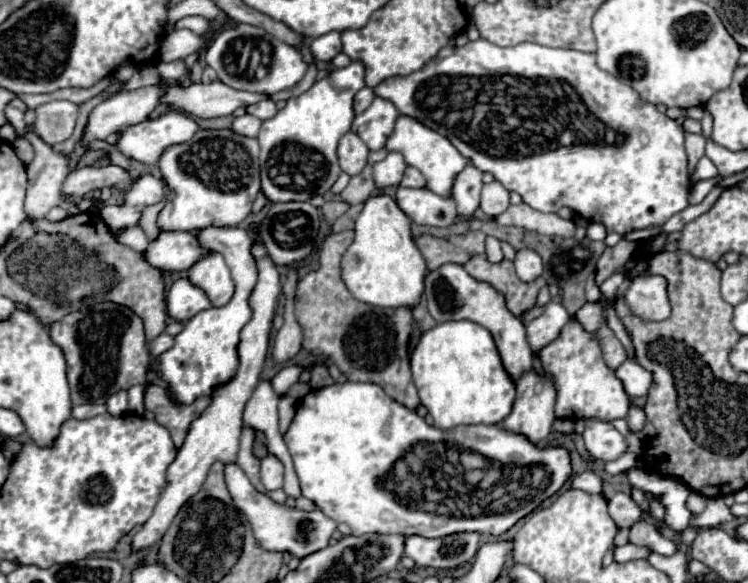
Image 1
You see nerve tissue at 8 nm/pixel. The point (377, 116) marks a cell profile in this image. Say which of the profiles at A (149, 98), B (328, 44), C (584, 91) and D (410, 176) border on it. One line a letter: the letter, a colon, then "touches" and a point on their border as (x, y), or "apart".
A: apart
B: apart
C: touches (390, 102)
D: apart

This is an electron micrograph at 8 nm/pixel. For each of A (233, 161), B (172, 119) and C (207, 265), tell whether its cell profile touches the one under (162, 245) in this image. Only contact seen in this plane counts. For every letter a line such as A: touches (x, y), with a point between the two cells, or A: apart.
A: touches (179, 230)
B: apart
C: touches (196, 262)

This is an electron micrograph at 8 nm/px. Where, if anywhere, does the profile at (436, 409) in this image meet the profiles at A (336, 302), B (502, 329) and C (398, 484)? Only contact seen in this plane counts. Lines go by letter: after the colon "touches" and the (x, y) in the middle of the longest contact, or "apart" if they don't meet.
A: touches (412, 378)
B: touches (492, 338)
C: touches (447, 429)

